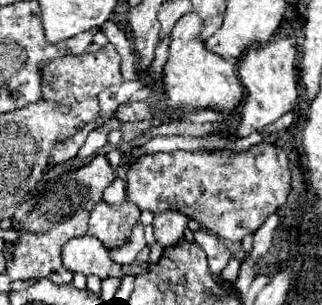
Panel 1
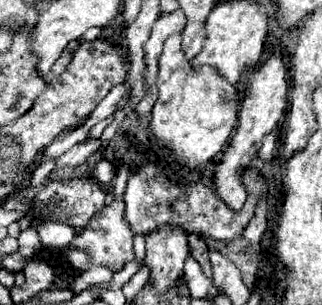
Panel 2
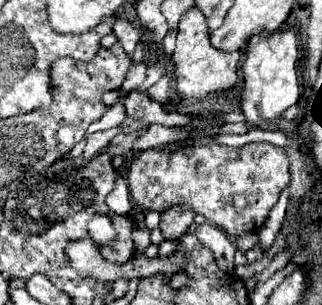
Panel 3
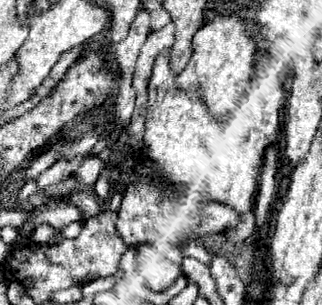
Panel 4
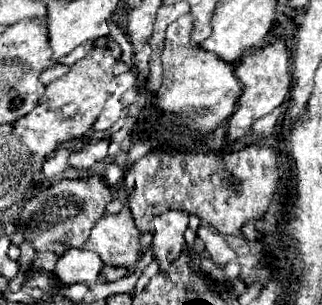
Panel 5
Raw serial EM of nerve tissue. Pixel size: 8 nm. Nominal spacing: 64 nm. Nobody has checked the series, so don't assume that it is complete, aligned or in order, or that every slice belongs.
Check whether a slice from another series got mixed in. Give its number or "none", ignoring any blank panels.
none

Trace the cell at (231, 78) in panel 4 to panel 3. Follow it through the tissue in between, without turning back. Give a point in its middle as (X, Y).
(261, 4)

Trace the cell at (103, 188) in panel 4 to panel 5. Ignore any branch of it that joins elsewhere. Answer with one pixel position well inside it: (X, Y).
(114, 174)

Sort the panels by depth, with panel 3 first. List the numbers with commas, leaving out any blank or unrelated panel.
3, 1, 5, 2, 4

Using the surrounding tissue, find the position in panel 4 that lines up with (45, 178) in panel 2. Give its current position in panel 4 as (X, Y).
(41, 181)

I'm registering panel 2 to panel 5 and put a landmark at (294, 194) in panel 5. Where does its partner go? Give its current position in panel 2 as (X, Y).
(292, 201)

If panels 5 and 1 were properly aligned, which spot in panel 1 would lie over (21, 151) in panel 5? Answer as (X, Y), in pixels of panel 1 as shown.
(21, 146)

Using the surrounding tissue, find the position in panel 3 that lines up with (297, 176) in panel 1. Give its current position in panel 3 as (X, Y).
(290, 173)

